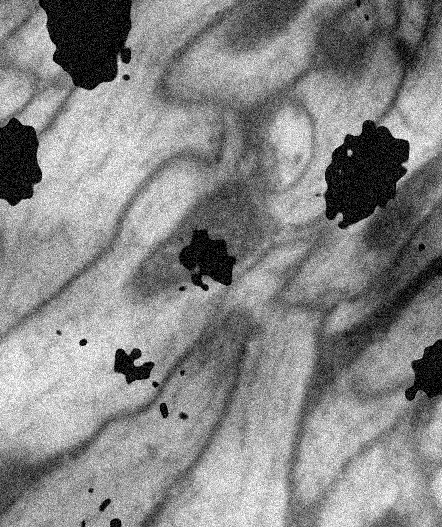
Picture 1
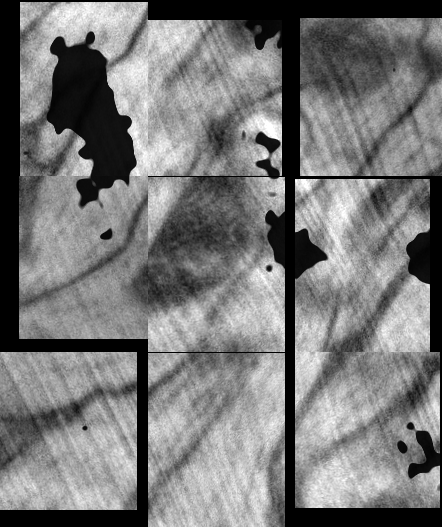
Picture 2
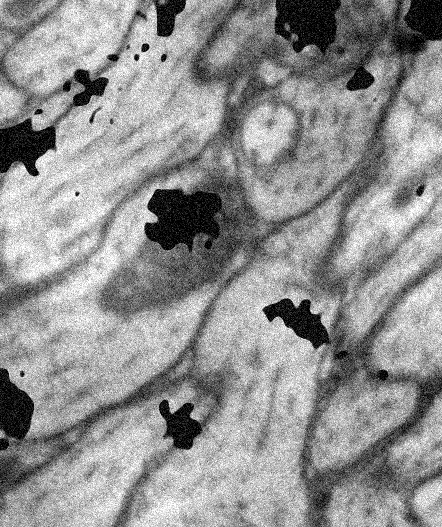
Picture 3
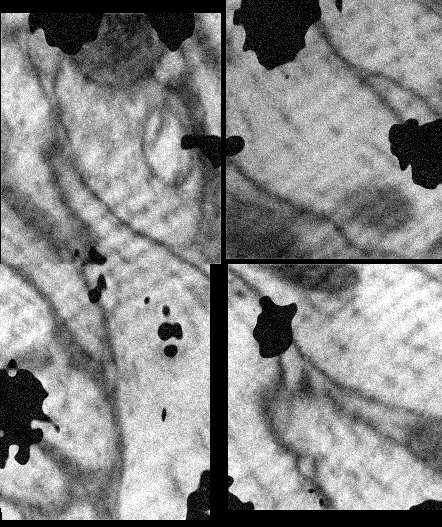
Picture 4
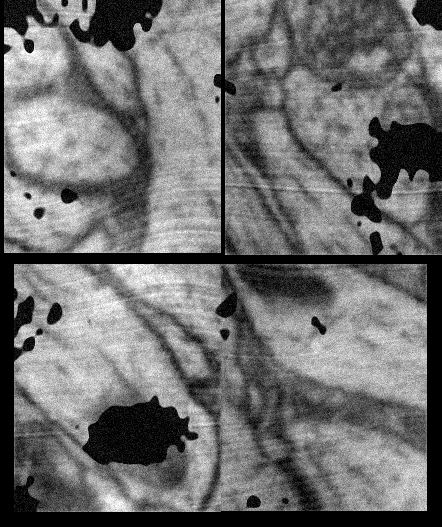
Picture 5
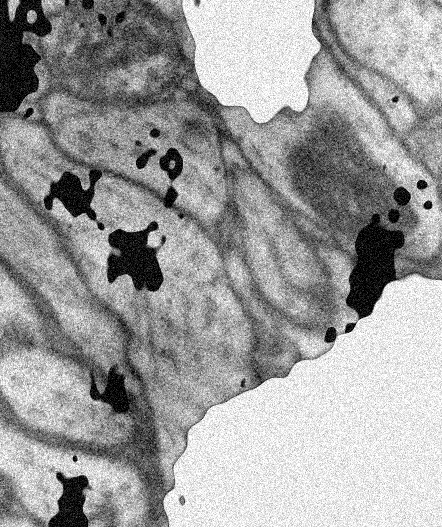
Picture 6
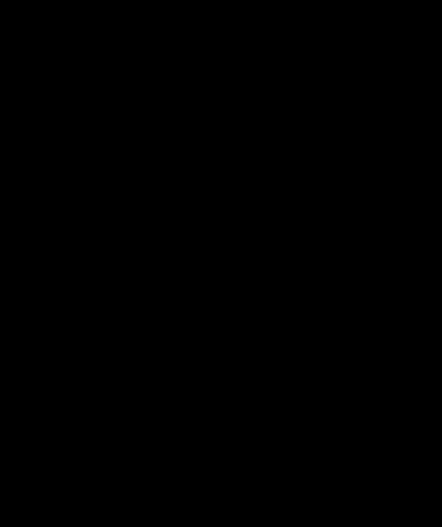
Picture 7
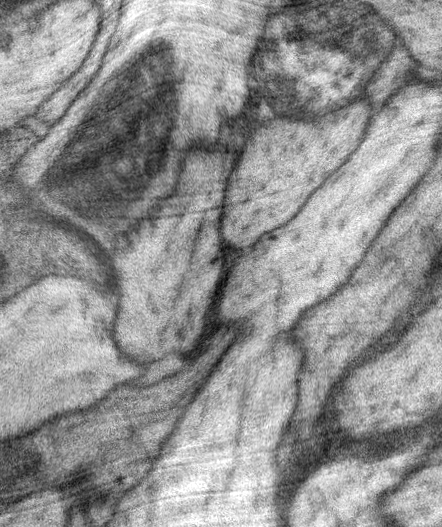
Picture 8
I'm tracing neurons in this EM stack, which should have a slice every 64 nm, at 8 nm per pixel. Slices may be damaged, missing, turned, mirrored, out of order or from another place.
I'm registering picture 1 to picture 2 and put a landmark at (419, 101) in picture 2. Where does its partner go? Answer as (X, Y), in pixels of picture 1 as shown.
(400, 94)

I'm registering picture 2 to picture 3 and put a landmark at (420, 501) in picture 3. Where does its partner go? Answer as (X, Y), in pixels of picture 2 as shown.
(411, 487)

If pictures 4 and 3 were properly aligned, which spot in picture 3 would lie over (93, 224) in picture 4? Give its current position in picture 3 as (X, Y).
(353, 201)

